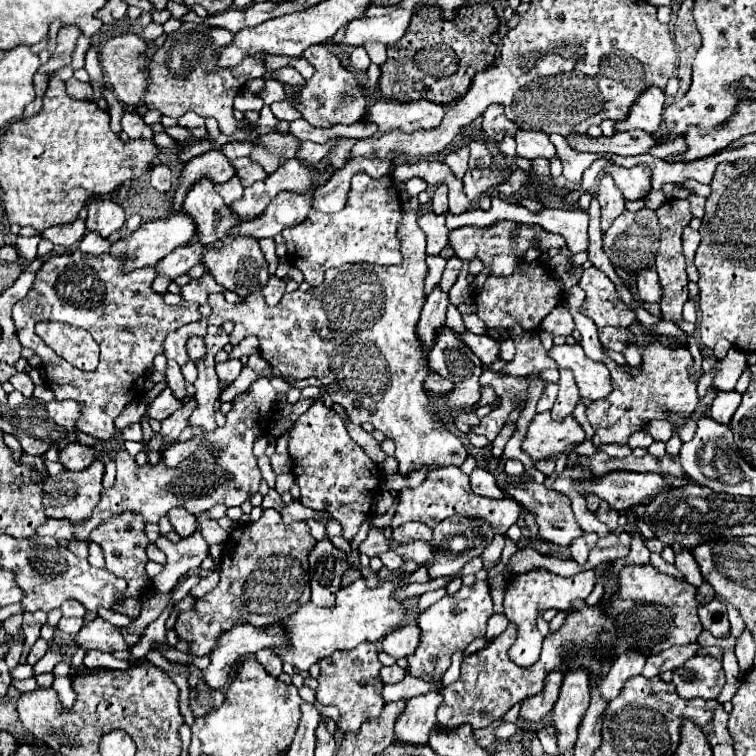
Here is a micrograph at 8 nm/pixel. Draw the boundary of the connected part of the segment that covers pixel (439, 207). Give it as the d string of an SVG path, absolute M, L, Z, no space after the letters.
M439 185L433 199L431 199L431 207L435 213L447 213L447 185Z

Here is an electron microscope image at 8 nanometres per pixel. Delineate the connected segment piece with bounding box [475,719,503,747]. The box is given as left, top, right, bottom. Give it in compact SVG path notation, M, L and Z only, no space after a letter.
M501 719L495 721L495 723L491 723L487 729L477 729L477 731L475 731L475 739L477 739L477 743L479 743L481 747L491 747L493 743L497 743L495 729L497 729L499 725L503 725Z

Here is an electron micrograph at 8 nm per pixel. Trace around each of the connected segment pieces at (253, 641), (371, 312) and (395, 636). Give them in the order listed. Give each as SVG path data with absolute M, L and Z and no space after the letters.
M239 623L235 627L231 627L227 633L223 633L219 637L219 643L217 647L211 651L211 665L205 669L205 671L199 671L197 667L193 665L187 665L191 675L189 675L189 687L193 689L197 685L199 679L205 679L209 683L211 689L221 689L227 681L229 681L229 675L231 675L231 669L233 665L237 663L237 659L243 659L245 655L251 655L251 653L257 653L259 649L263 647L271 647L271 649L287 649L287 635L285 633L277 633L277 635L271 635L269 633L271 625L269 627L255 627L251 623Z
M409 197L407 201L403 201L405 219L401 221L397 234L399 240L402 240L401 252L403 254L403 262L400 265L371 265L371 267L367 267L367 265L363 265L363 263L355 263L355 265L343 265L343 267L329 269L329 271L325 273L323 285L311 287L311 289L307 289L307 291L299 291L299 289L297 289L297 291L293 291L293 293L285 293L283 299L279 301L279 305L275 305L275 307L269 307L269 305L265 303L265 299L263 299L261 293L251 293L251 295L247 295L241 303L227 303L221 293L211 293L211 295L209 295L209 305L213 307L213 313L209 315L209 323L211 323L211 325L223 325L225 321L233 321L233 323L235 323L235 333L231 333L231 343L233 343L233 345L237 345L237 343L239 343L241 339L245 339L247 335L255 335L255 337L259 339L261 357L263 357L273 369L277 369L283 379L301 381L301 379L307 379L307 377L311 377L311 375L313 375L313 377L319 377L319 379L323 381L325 389L329 391L331 399L333 399L335 403L339 403L339 405L345 407L345 411L347 411L347 415L349 415L349 419L351 419L353 423L361 425L361 423L367 421L367 423L371 423L375 429L383 431L385 437L393 439L393 441L395 441L395 447L397 447L397 449L395 449L395 457L397 457L397 461L399 461L399 473L401 473L403 477L407 477L413 469L419 469L419 467L425 467L425 465L427 465L427 467L433 467L433 465L439 465L439 467L463 465L463 461L467 459L467 451L465 451L463 443L459 441L457 435L449 433L449 429L445 427L445 423L443 423L443 419L441 419L441 409L435 407L435 405L437 405L435 401L437 401L439 397L435 397L433 393L429 393L429 391L425 389L425 379L427 379L427 375L429 375L427 349L423 349L423 345L419 345L419 337L417 337L417 333L415 333L415 323L419 323L419 313L421 313L421 309L423 309L423 305L425 305L425 291L423 291L423 289L425 289L425 277L427 277L427 263L425 263L425 237L423 237L423 233L421 233L421 229L419 229L419 225L417 225L417 215L415 215L417 209L419 209L417 197Z
M405 625L405 627L399 627L393 633L389 633L383 639L381 647L391 657L399 659L399 657L411 655L417 649L419 641L421 641L421 629L417 625Z

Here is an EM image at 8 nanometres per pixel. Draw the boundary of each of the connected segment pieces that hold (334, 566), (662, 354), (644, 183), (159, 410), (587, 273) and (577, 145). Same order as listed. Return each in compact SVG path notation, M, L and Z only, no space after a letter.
M329 539L315 545L309 557L311 569L311 603L315 607L331 609L335 605L335 593L341 587L341 577L349 569L347 555L337 549Z
M657 337L643 349L641 369L623 369L613 359L607 365L611 371L611 393L605 399L593 401L587 407L587 419L601 443L627 443L629 435L641 431L651 419L665 419L663 411L691 415L699 403L697 383L689 379L687 367L693 357L687 347L669 349Z
M607 165L605 173L611 173L617 187L623 191L625 199L645 199L647 193L651 191L651 171L645 165L639 167L615 167L615 165Z
M165 387L151 403L149 403L149 409L147 409L147 415L149 417L155 417L159 421L163 421L165 417L169 417L171 413L175 413L177 409L183 407L183 401L179 401L169 387Z
M594 266L585 269L579 286L586 293L581 313L592 318L597 327L625 327L633 323L635 313L621 303L615 285L602 271Z
M627 131L627 133L615 133L613 137L599 137L591 139L587 135L583 137L571 137L569 145L577 151L589 151L589 153L615 153L621 157L627 155L641 155L647 153L649 147L653 147L657 141L651 133L643 131Z

